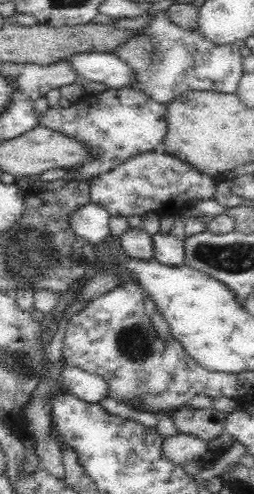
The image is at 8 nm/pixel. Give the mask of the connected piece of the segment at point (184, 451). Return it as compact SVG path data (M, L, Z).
M176 434L163 440L161 455L178 466L199 461L209 452L206 441L187 434Z

